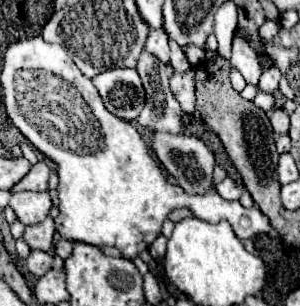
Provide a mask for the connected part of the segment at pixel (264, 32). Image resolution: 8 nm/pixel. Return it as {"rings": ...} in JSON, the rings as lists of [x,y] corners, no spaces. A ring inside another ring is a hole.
{"rings":[[[267,20],[259,29],[259,36],[265,40],[272,40],[280,30],[280,23]]]}

